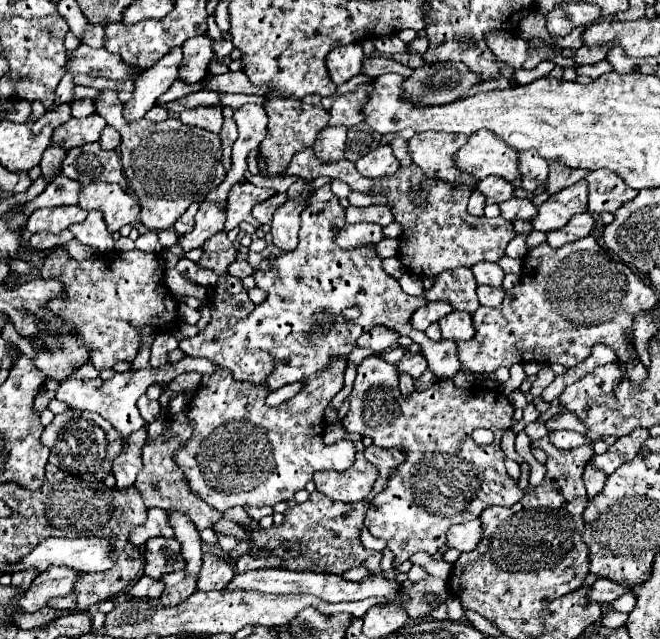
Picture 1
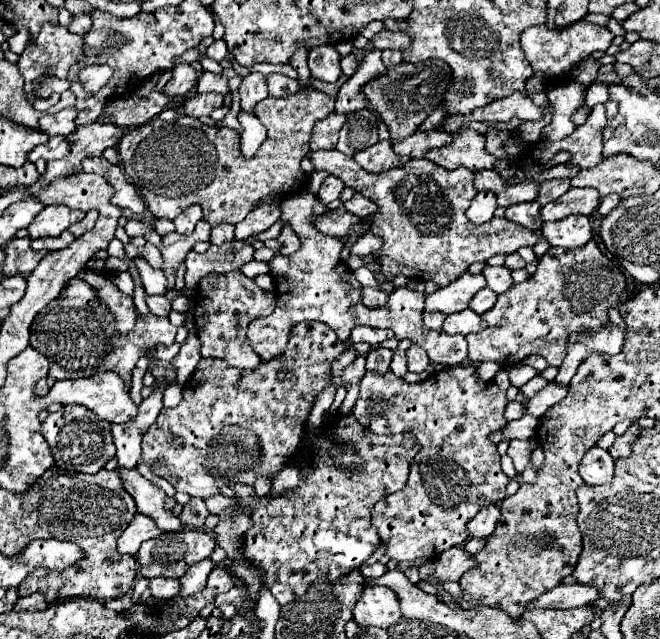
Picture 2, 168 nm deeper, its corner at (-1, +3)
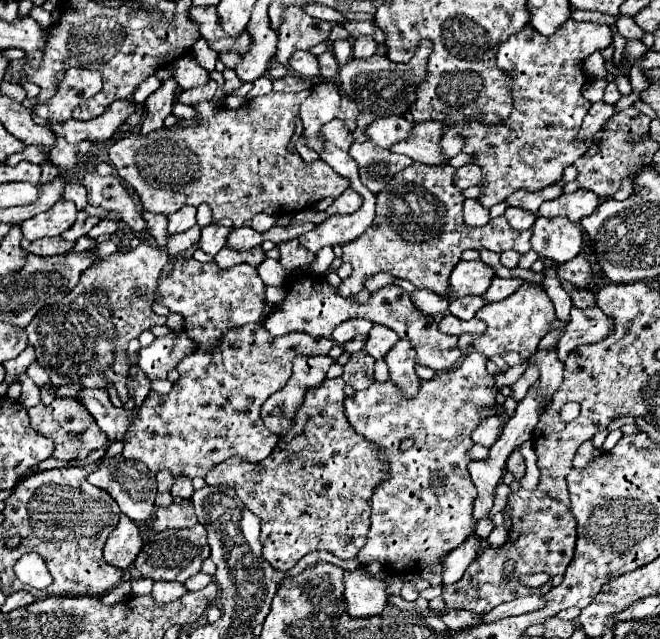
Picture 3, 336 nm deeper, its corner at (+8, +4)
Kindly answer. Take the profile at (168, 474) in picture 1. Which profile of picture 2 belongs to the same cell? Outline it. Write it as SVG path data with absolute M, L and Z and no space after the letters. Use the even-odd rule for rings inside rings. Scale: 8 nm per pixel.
M191 498L185 506L183 506L183 512L179 514L181 522L187 526L187 528L203 528L203 522L205 518L209 516L209 510L205 508L205 502L201 498Z

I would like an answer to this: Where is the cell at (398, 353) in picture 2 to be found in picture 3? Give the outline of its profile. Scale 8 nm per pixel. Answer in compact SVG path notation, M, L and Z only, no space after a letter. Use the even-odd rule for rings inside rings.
M374 325L372 331L370 331L370 335L368 335L366 353L370 353L374 359L384 359L384 355L398 341L400 339L398 339L398 335L394 331L390 331L388 327L382 327L382 325Z

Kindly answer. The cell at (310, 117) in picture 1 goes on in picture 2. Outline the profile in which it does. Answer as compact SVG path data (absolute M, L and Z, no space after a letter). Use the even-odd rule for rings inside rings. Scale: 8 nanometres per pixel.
M303 88L287 98L267 96L255 107L254 115L267 128L267 138L259 146L257 154L251 160L245 160L241 154L239 134L233 128L223 126L205 126L197 118L179 116L175 122L163 122L159 118L159 126L139 126L137 134L125 134L119 142L119 158L123 162L125 174L131 178L133 186L141 192L145 206L153 212L155 218L177 218L191 204L199 204L203 214L211 226L217 224L237 224L241 222L259 202L267 196L287 196L291 192L301 192L309 184L309 176L301 168L301 160L309 150L311 130L317 120L329 116L333 112L335 98L315 90Z

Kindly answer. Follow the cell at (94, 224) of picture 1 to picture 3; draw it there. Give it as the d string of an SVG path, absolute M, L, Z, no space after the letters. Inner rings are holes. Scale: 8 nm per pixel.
M78 211L78 219L70 229L66 229L66 233L62 233L62 237L66 237L68 241L76 241L78 237L86 235L98 221L100 221L98 217L90 217L86 211Z

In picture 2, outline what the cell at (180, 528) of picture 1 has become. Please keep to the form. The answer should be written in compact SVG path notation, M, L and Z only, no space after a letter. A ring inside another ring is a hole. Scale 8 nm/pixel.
M117 466L117 472L121 476L123 488L133 496L135 504L137 504L137 512L143 516L149 516L155 520L155 524L161 530L179 530L183 524L175 514L167 514L163 510L163 500L165 500L165 492L155 486L153 482L149 482L147 478L143 478L137 468L121 468Z

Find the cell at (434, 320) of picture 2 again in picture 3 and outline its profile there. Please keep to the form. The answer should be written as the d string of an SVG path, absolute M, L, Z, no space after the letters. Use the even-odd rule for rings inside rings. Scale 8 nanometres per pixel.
M418 289L412 295L412 303L418 311L422 311L428 317L430 315L446 315L446 311L448 311L448 299L442 295L436 295L432 291L426 291L426 289Z

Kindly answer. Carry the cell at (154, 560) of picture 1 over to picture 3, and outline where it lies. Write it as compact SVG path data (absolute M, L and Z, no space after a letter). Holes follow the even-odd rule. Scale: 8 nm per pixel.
M196 523L192 529L166 529L156 533L146 541L134 559L134 567L142 573L142 577L150 577L154 581L180 581L184 583L188 577L200 571L202 561L210 555L210 547L206 541L204 525Z

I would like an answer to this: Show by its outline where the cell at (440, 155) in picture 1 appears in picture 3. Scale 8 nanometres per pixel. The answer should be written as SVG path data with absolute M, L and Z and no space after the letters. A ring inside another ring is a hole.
M380 117L366 129L366 133L374 145L390 149L394 143L406 141L410 137L410 129L412 125L404 117Z

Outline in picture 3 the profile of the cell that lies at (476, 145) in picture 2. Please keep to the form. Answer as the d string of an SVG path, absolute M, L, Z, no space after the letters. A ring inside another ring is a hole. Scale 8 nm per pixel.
M440 121L416 123L412 129L412 137L408 141L392 145L390 151L408 155L412 161L420 161L424 165L446 165L448 159L440 145L442 133L444 125Z

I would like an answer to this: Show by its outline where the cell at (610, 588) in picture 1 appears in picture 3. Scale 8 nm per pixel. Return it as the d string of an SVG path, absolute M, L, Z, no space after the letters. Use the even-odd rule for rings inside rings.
M526 595L526 597L518 597L514 601L508 601L508 603L502 603L498 607L494 607L490 613L484 615L484 621L488 623L496 623L500 619L506 619L506 617L514 617L514 615L524 615L524 613L530 613L530 611L538 611L542 607L546 607L546 597L544 595Z

